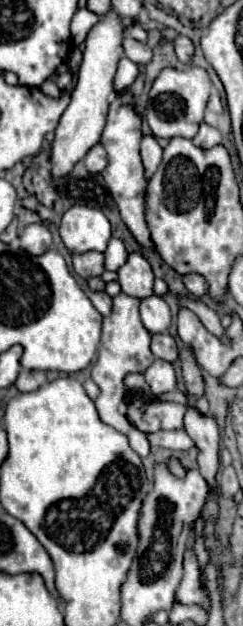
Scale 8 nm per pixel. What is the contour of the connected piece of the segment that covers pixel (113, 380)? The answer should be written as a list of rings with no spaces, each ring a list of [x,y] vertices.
[[[119,293],[117,297],[113,297],[113,311],[109,317],[103,319],[101,347],[99,347],[97,363],[93,365],[93,371],[91,371],[91,379],[101,389],[101,395],[95,399],[101,421],[115,427],[119,433],[127,433],[131,429],[131,423],[127,421],[127,417],[119,413],[119,403],[123,401],[125,391],[127,391],[123,377],[133,371],[143,373],[155,361],[151,349],[149,349],[149,343],[151,343],[151,333],[141,323],[139,299],[129,297],[125,293]]]

